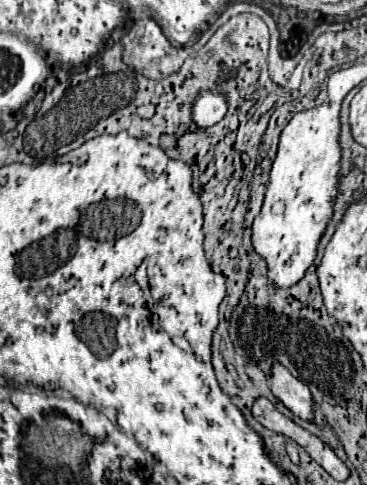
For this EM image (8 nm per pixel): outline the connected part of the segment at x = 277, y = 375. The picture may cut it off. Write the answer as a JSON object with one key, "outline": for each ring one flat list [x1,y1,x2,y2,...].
{"outline":[[283,364,271,366,271,392,299,418,313,420,313,400,309,388,293,378]]}

